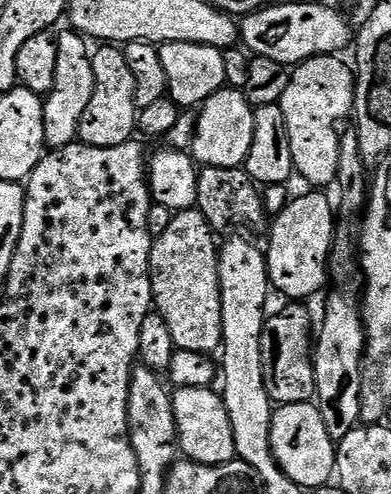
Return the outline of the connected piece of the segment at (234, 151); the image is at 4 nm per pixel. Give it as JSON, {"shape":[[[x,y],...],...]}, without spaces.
{"shape":[[[231,86],[220,87],[197,111],[197,128],[193,134],[191,155],[201,167],[241,167],[247,153],[251,153],[251,140],[255,137],[254,108],[249,103],[244,90]]]}

